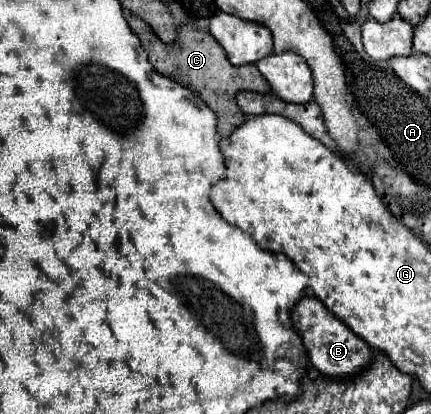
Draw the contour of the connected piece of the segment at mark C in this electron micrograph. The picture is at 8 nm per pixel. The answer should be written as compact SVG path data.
M130 17L130 27L138 35L138 39L142 41L142 47L148 53L148 59L150 59L154 71L158 71L160 75L166 75L172 81L198 93L202 97L202 101L212 111L216 111L220 137L228 137L236 127L240 127L240 123L246 121L244 111L240 111L240 107L236 103L236 95L240 91L256 91L256 93L272 91L268 81L260 75L256 65L236 67L236 65L228 63L224 49L216 43L216 39L212 39L210 33L198 31L192 25L180 25L178 27L178 43L166 45L166 43L162 43L162 39L158 39L154 35L154 31L140 17Z

